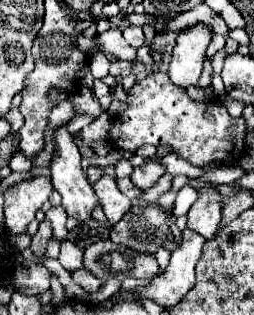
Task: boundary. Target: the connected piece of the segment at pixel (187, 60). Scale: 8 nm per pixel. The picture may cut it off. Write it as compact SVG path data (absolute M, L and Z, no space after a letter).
M195 24L179 34L169 64L169 78L175 86L179 88L197 86L203 68L205 50L211 42L211 36L213 32L207 24Z

